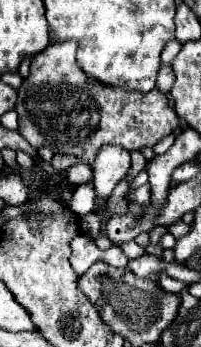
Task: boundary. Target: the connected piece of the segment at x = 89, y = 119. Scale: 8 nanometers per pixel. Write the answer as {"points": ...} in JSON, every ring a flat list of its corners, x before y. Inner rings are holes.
{"points":[[76,42,48,46,42,54,32,58,30,74,18,88,18,132,30,142,32,148,52,148,54,154,62,152,92,166,96,154,108,142,134,152,144,146,154,148,162,138,182,132,178,114,168,104,168,96,158,92,158,88,148,94,108,88,98,80,84,76,74,54],[94,112,100,112,96,126]]}

